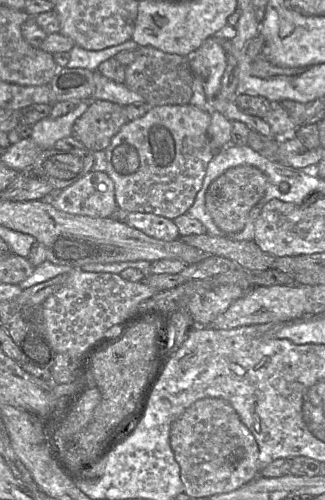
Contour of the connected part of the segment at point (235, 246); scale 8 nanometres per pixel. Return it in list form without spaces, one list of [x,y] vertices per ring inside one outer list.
[[[207,233],[180,236],[179,239],[208,255],[217,255],[235,261],[251,272],[272,268],[276,258],[263,251],[254,240],[237,241]]]

